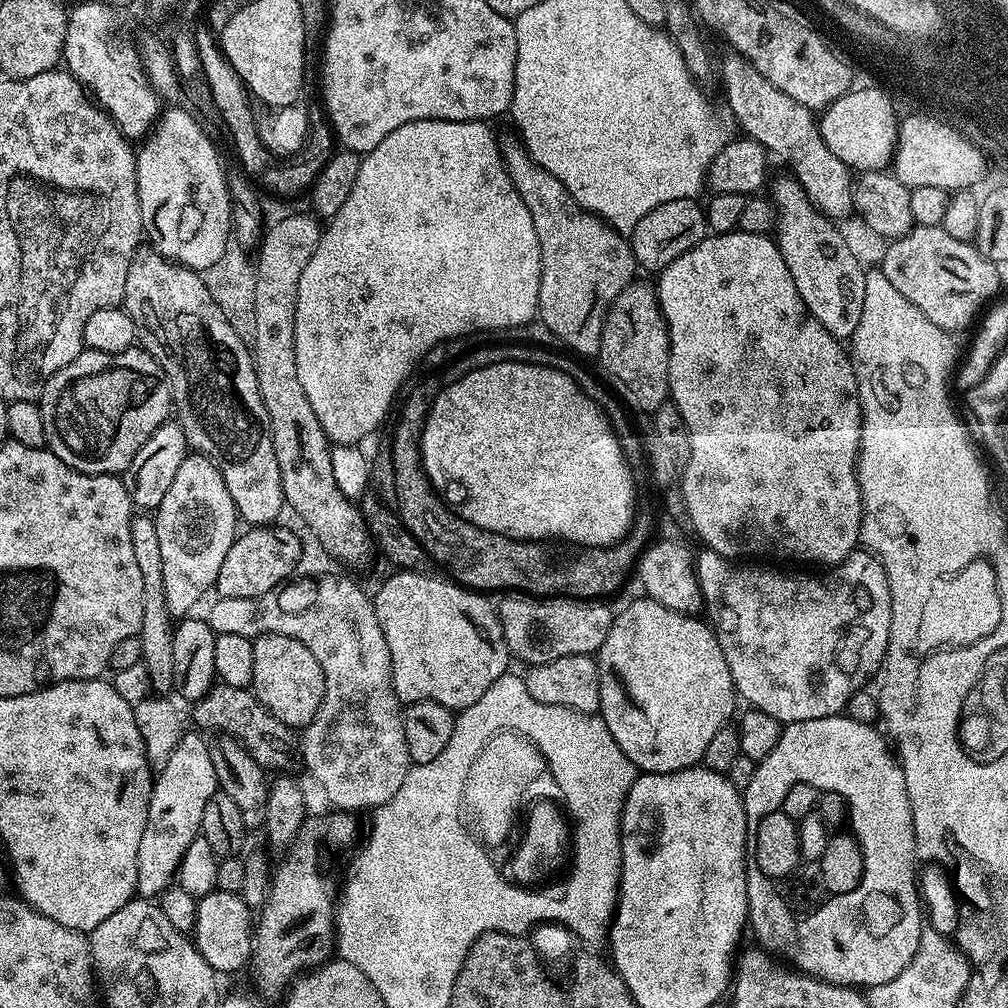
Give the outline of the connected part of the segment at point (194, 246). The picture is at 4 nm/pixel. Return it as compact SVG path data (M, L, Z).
M168 106L161 111L153 129L143 137L136 152L138 202L144 232L151 247L169 260L193 270L206 269L222 258L232 232L232 195L228 192L229 177L224 177L220 156L204 128L180 106Z

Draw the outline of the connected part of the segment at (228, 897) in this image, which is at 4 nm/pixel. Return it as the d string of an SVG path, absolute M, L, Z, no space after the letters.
M219 890L199 897L196 901L198 906L198 918L194 922L190 933L196 948L210 962L210 966L218 974L224 972L236 972L239 968L249 967L254 956L254 912L246 906L246 902L238 892L221 892Z

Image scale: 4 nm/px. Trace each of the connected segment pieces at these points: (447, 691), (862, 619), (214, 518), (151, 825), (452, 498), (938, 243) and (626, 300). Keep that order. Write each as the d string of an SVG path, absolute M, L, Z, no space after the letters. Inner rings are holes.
M396 572L389 580L382 581L380 589L374 592L372 596L372 605L378 614L378 626L382 626L382 634L386 638L386 646L390 650L392 685L396 691L396 696L400 699L401 705L404 706L413 704L419 700L438 702L442 706L453 710L459 710L466 706L474 706L474 702L478 702L478 698L482 698L482 694L486 694L486 690L490 690L490 686L494 686L494 682L499 676L505 675L509 671L508 660L510 661L510 653L508 643L504 640L504 631L500 625L500 617L497 609L494 607L494 604L488 601L491 599L487 595L481 594L479 591L471 588L465 588L451 579L443 579L439 580L436 576L423 576L420 572Z
M704 548L703 550L700 550L700 552L697 551L694 556L694 563L696 566L698 586L700 587L702 598L704 599L703 607L706 609L706 612L708 608L709 617L707 616L707 619L714 625L716 637L722 646L722 654L726 654L726 666L730 666L732 685L736 687L739 699L741 701L749 700L747 703L751 705L751 707L762 710L766 714L770 714L770 718L778 718L781 722L781 725L787 726L789 724L793 724L794 722L806 722L810 718L826 718L827 716L841 715L841 713L843 713L848 707L848 703L850 702L850 694L854 694L857 690L859 690L859 688L865 687L865 685L869 683L867 680L870 679L871 676L875 674L875 672L877 675L877 673L881 671L882 665L884 663L884 655L888 649L888 639L890 638L890 614L892 611L890 610L890 586L888 585L888 579L886 578L886 570L882 566L879 556L873 556L872 553L867 550L857 550L855 552L851 552L842 563L829 567L827 570L821 571L824 572L821 574L821 576L811 576L811 574L808 573L811 571L808 570L796 570L800 572L792 573L771 572L771 570L768 568L743 568L743 566L740 565L743 563L733 562L731 559L729 559L729 557L718 554L709 548Z
M188 455L182 466L178 466L178 475L175 476L173 485L166 490L165 497L154 510L153 520L160 543L167 608L171 617L182 618L189 615L198 600L215 587L223 559L238 535L240 520L236 515L233 498L222 482L218 466L214 466L214 462L210 462L205 456Z
M196 730L185 731L178 746L174 747L173 754L167 759L166 766L155 773L152 782L152 797L146 818L146 830L142 830L142 842L138 842L138 882L137 893L144 898L159 897L161 892L173 887L176 872L182 862L182 854L186 854L186 846L194 842L200 835L202 814L206 811L206 802L218 790L214 762L210 762L210 744L203 740L201 733Z
M507 360L501 364L487 364L484 368L466 374L461 380L445 383L437 391L436 400L420 430L420 461L424 463L424 473L436 493L452 511L459 512L462 519L482 530L497 532L515 540L569 540L584 548L610 548L632 531L632 521L638 511L636 484L632 481L634 472L625 457L624 447L618 442L616 429L603 410L580 389L567 371L547 368L545 364L523 364L517 360Z
M916 226L904 236L893 239L887 245L885 256L878 268L886 274L886 278L890 278L894 290L898 290L902 298L914 302L914 306L918 306L918 310L922 310L922 314L926 314L926 318L934 322L934 326L949 334L957 334L956 332L962 331L963 328L971 329L986 306L992 304L1000 292L998 290L1001 269L986 259L976 249L975 243L950 238L950 234L946 234L946 230L939 226L935 228Z
M630 283L620 291L618 298L614 298L602 326L599 360L621 384L619 395L633 413L651 414L658 406L669 403L670 338L664 315L660 313L660 303L656 301L656 289L651 283Z

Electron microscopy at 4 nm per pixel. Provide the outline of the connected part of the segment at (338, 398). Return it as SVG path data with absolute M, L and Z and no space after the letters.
M415 120L406 126L398 126L394 134L382 138L378 146L374 146L372 152L367 153L361 159L358 170L358 182L354 182L354 190L350 198L346 198L346 203L342 205L342 210L334 214L323 225L318 250L306 262L306 270L302 270L302 282L298 282L298 306L296 307L296 361L298 362L298 382L302 382L302 390L306 390L306 398L310 398L310 406L314 406L314 414L318 414L318 422L322 422L322 430L328 435L329 441L337 444L359 445L360 440L364 440L384 419L388 416L388 411L392 408L392 399L396 396L396 391L400 388L400 383L412 372L412 367L431 350L435 344L440 344L443 340L452 340L455 336L464 336L467 332L488 332L491 328L505 328L511 330L529 323L537 315L540 303L540 247L538 246L538 234L534 230L534 218L530 218L530 210L526 210L526 202L518 194L514 182L504 165L504 153L501 141L496 141L496 136L492 133L493 125L482 120Z

